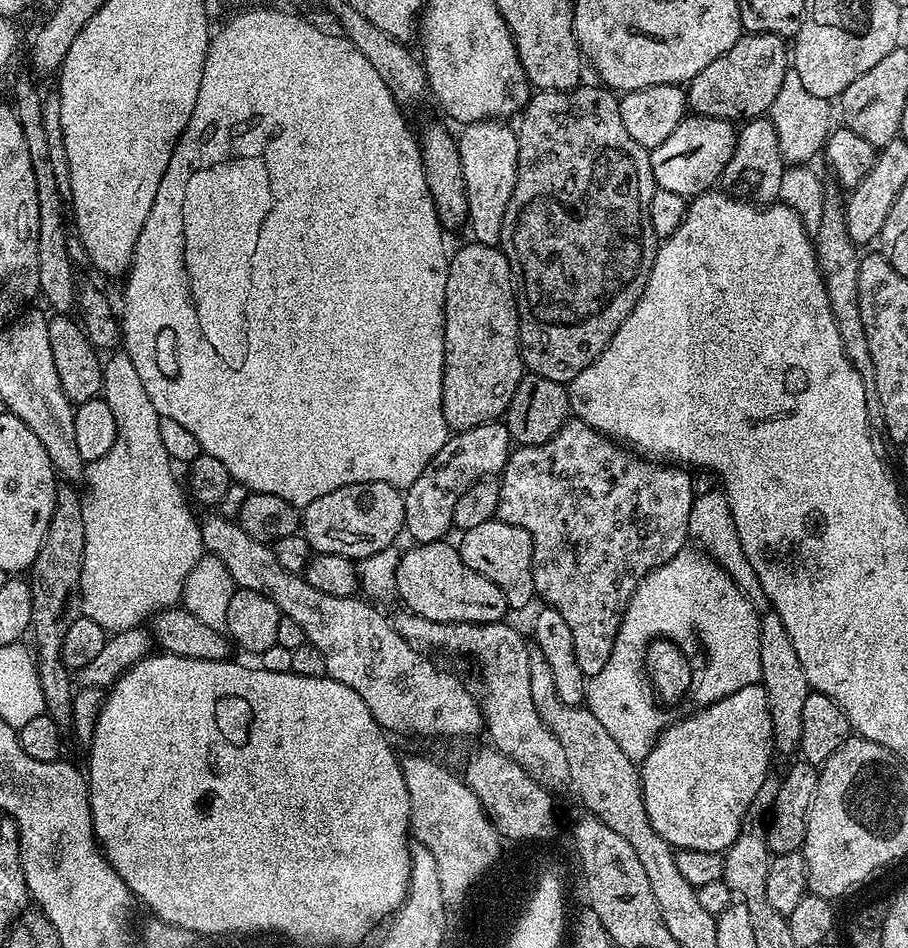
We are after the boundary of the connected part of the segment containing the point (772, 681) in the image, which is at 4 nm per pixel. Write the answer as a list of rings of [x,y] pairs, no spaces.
[[[768,610],[760,617],[760,637],[758,638],[758,658],[762,658],[762,674],[760,683],[766,690],[766,698],[770,702],[770,722],[772,723],[772,742],[777,753],[788,756],[800,747],[802,738],[802,710],[805,709],[806,698],[810,691],[806,670],[802,670],[802,662],[798,662],[798,653],[794,650],[794,642],[790,642],[790,634],[786,634],[786,626],[782,626],[782,618]]]

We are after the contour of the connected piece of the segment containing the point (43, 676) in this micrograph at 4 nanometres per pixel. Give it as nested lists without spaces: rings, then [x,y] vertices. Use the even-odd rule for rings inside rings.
[[[61,483],[56,490],[56,505],[46,530],[46,538],[38,550],[30,569],[32,586],[32,626],[31,635],[36,635],[38,667],[46,715],[60,727],[61,733],[68,734],[74,729],[74,682],[69,669],[62,666],[63,639],[71,627],[77,627],[81,619],[80,575],[86,530],[82,510],[84,505],[80,494],[76,494],[71,483]],[[40,651],[40,656],[39,652]],[[69,675],[69,676],[68,676]]]

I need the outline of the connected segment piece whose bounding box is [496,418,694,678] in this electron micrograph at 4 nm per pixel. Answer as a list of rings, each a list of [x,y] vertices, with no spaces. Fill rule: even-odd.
[[[575,418],[569,419],[568,423],[562,426],[562,430],[558,430],[558,434],[554,434],[554,438],[550,438],[545,444],[526,444],[515,450],[517,452],[509,458],[508,465],[504,468],[504,476],[502,475],[500,480],[500,501],[496,516],[510,522],[510,526],[522,526],[522,530],[530,534],[534,542],[534,586],[537,597],[541,601],[544,599],[543,603],[547,607],[558,610],[558,614],[566,618],[566,623],[570,626],[570,634],[574,634],[574,658],[578,658],[578,666],[582,669],[585,678],[591,678],[594,674],[598,674],[598,670],[602,670],[602,666],[606,666],[610,658],[610,650],[614,650],[614,642],[624,611],[634,590],[640,585],[641,578],[650,575],[658,566],[670,562],[670,558],[674,558],[674,554],[681,552],[689,543],[688,523],[690,506],[694,499],[693,473],[680,466],[669,466],[664,462],[641,458],[617,441],[594,430],[586,421]]]

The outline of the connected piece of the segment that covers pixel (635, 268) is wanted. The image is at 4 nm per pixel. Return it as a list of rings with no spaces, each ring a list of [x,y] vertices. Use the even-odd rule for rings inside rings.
[[[581,86],[573,88],[571,92],[536,90],[529,95],[527,104],[518,116],[518,182],[514,182],[514,194],[510,194],[510,206],[506,206],[499,243],[510,262],[516,285],[516,308],[520,311],[520,357],[524,360],[525,369],[531,375],[550,378],[550,382],[565,386],[578,378],[578,374],[582,374],[582,370],[586,370],[586,366],[590,366],[590,362],[594,362],[602,354],[602,350],[606,350],[618,326],[622,326],[622,322],[632,313],[650,278],[658,247],[658,237],[654,234],[654,226],[648,213],[648,203],[652,201],[657,190],[654,174],[651,172],[649,149],[643,148],[641,144],[634,142],[634,138],[630,138],[622,122],[617,93],[603,86],[595,87]]]

